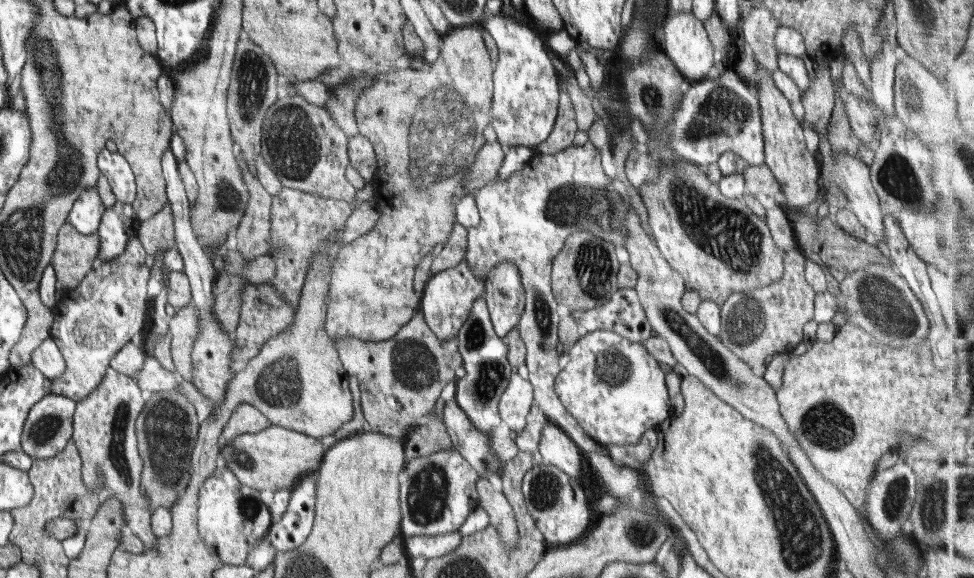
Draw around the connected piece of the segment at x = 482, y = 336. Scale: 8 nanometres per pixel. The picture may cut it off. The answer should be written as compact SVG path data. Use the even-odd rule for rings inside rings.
M484 295L475 298L473 307L456 337L462 364L466 367L466 376L456 380L456 403L478 431L490 434L503 422L498 414L498 407L500 398L508 387L512 368L507 360L508 347L493 329Z

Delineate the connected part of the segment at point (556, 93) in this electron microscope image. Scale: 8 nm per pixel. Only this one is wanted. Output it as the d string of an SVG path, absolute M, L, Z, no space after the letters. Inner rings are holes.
M484 10L484 16L478 23L479 28L486 29L496 42L499 54L494 63L493 72L493 97L491 102L491 126L497 135L497 141L502 148L532 147L537 148L544 143L554 128L558 111L562 82L557 77L554 65L549 59L546 46L542 39L526 25L514 22L512 18L502 13L488 14Z

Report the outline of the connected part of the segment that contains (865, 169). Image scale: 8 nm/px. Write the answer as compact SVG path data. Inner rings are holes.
M831 150L830 158L824 159L821 174L828 173L830 180L828 184L834 182L841 188L847 196L848 208L858 217L858 220L874 234L879 248L885 248L885 226L883 225L883 212L880 206L879 196L871 181L871 174L868 165L864 161L857 160L856 157L844 154L844 152L834 156Z

